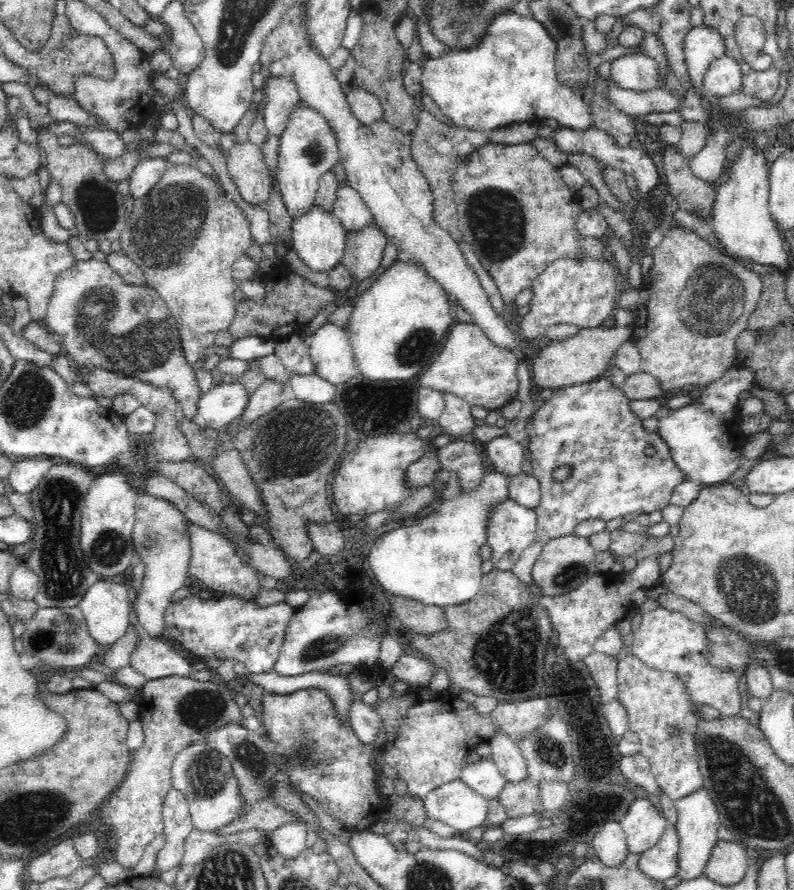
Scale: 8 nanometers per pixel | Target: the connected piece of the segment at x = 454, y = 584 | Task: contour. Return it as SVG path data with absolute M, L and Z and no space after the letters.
M487 471L476 486L444 502L442 508L438 508L440 509L438 514L434 512L432 516L422 516L416 525L392 529L375 536L372 539L368 560L382 592L390 592L388 596L400 596L442 608L461 605L474 598L480 591L483 576L481 569L483 560L478 556L478 548L486 542L487 520L491 512L509 497L510 481L511 479L506 474Z

